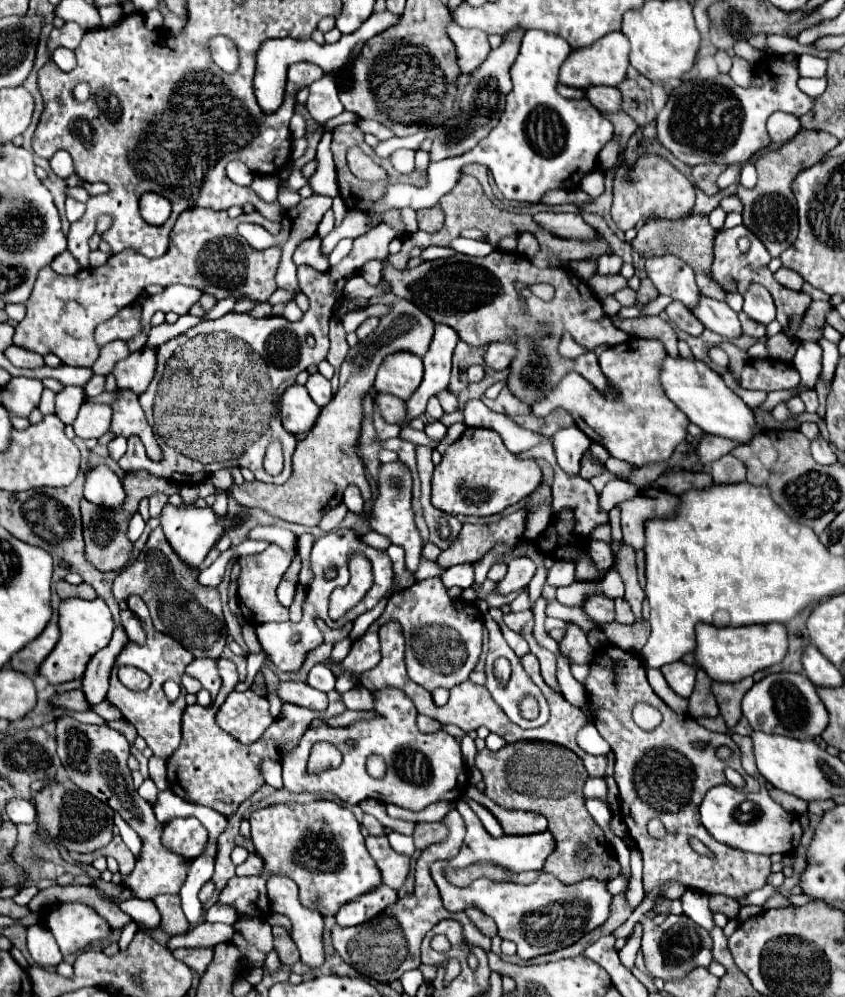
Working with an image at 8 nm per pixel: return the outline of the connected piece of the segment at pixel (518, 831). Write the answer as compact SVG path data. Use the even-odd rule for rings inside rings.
M474 785L466 787L466 795L474 799L476 803L484 805L492 811L492 815L498 819L506 835L532 835L546 831L546 817L538 813L526 813L526 811L510 811L498 807L494 801L490 801L482 791L478 791Z

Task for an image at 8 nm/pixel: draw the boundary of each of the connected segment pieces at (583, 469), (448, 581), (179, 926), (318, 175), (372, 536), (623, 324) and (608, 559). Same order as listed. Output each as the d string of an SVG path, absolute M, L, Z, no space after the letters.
M588 450L580 461L580 477L582 479L592 479L600 475L603 470L604 465Z
M456 565L456 567L448 567L444 573L442 573L442 583L446 589L458 585L458 587L466 587L468 585L468 573L462 565Z
M158 895L153 900L161 914L160 929L168 935L184 935L188 933L188 921L180 907L178 895Z
M324 131L318 149L316 149L316 171L308 179L308 185L312 187L314 193L326 195L326 197L338 197L338 183L336 183L336 169L332 161L332 151L330 151L330 141L332 141L332 131Z
M375 531L366 533L364 535L364 541L366 541L368 545L380 550L386 550L391 545L391 542L387 537L380 535L380 533Z
M634 317L634 319L622 319L620 323L616 323L622 331L626 333L634 333L638 337L646 337L646 339L660 339L666 345L666 351L670 357L680 357L678 353L678 337L674 333L674 329L662 321L660 317Z
M590 539L590 557L594 559L594 563L606 571L612 567L612 549L608 547L608 543L604 541L594 541Z

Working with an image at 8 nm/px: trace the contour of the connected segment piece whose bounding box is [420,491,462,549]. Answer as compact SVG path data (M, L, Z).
M422 493L420 497L422 503L422 511L424 511L424 519L428 523L430 529L430 541L434 545L438 545L440 549L448 549L448 545L454 543L454 539L458 537L462 523L448 513L442 513L438 509L434 509L434 505L430 503L430 493Z

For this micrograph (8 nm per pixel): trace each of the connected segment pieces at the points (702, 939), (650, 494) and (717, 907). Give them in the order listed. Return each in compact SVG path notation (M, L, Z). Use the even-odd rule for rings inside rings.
M650 911L650 913L646 913L646 917L642 921L642 925L644 925L642 953L644 953L646 969L652 977L660 977L664 981L676 981L676 979L688 977L694 969L708 967L712 963L712 953L710 953L712 937L708 935L706 929L702 929L700 925L696 925L694 921L690 921L684 915L668 913L660 925L654 923L654 917L656 917L656 913Z
M648 487L638 497L620 503L622 507L622 533L624 541L634 549L644 549L646 535L644 523L656 517L670 517L682 503L680 495L672 495L662 489Z
M710 895L710 911L724 913L728 919L736 917L736 901L726 895Z

